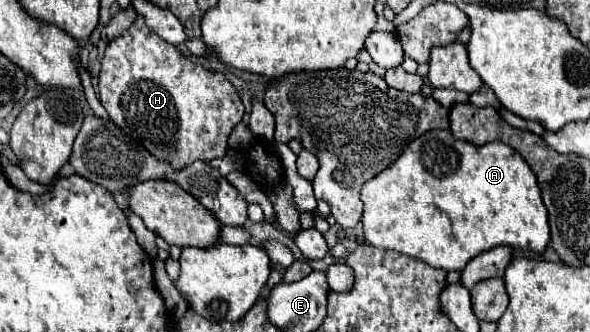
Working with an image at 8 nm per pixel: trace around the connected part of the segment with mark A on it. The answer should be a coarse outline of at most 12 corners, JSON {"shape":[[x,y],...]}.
{"shape":[[430,130],[360,190],[364,238],[464,270],[544,250],[508,144]]}

